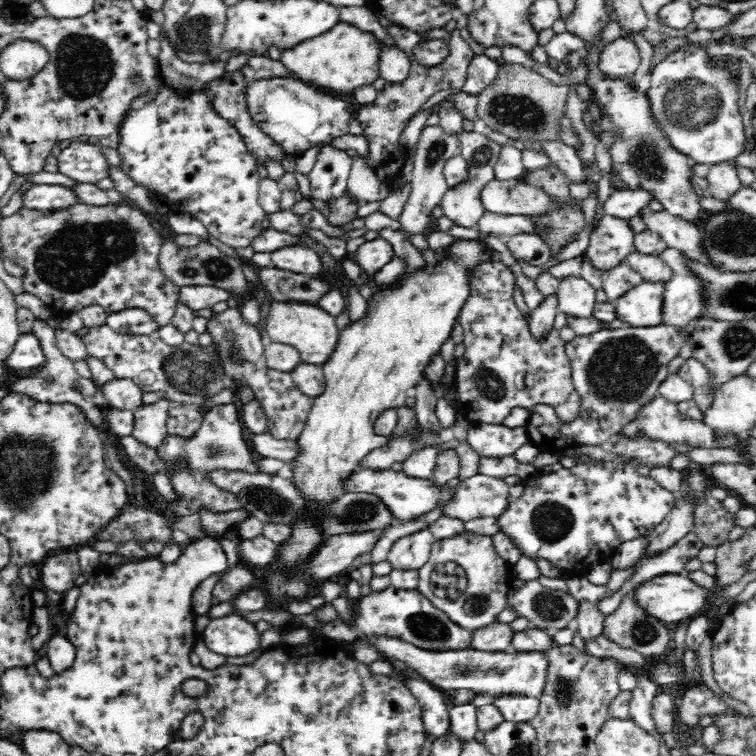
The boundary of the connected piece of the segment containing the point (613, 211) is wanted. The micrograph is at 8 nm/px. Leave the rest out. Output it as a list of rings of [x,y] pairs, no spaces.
[[[615,190],[605,200],[603,210],[606,215],[620,217],[624,220],[630,220],[638,214],[640,208],[648,206],[654,200],[654,193],[648,190]]]

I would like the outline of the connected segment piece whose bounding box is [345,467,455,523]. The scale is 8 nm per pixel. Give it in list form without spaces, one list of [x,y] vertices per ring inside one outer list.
[[[360,467],[354,471],[345,482],[345,492],[371,492],[377,494],[386,503],[386,506],[394,512],[394,521],[400,523],[416,520],[423,517],[436,506],[442,506],[452,500],[454,488],[448,488],[446,484],[435,484],[431,479],[424,480],[414,478],[401,472],[388,470],[372,470]]]

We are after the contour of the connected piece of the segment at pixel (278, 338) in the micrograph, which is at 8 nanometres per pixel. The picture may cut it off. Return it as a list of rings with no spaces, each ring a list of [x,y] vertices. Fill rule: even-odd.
[[[272,300],[264,326],[266,326],[264,334],[267,342],[289,344],[298,350],[301,361],[313,365],[323,365],[334,352],[339,339],[335,317],[315,303]]]

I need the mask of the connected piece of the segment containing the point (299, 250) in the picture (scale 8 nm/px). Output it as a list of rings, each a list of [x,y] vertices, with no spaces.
[[[302,244],[278,248],[270,252],[270,258],[274,267],[296,274],[314,275],[322,271],[320,257],[316,256],[314,250]]]

